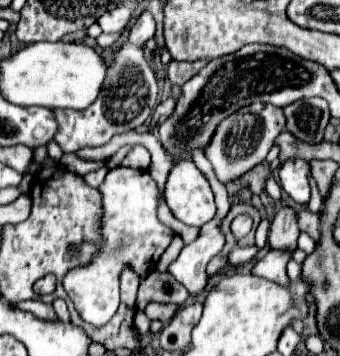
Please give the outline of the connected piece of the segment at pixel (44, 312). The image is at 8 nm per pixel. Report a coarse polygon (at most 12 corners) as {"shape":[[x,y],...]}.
{"shape":[[24,301],[16,305],[40,319],[58,319],[52,305],[44,301]]}

